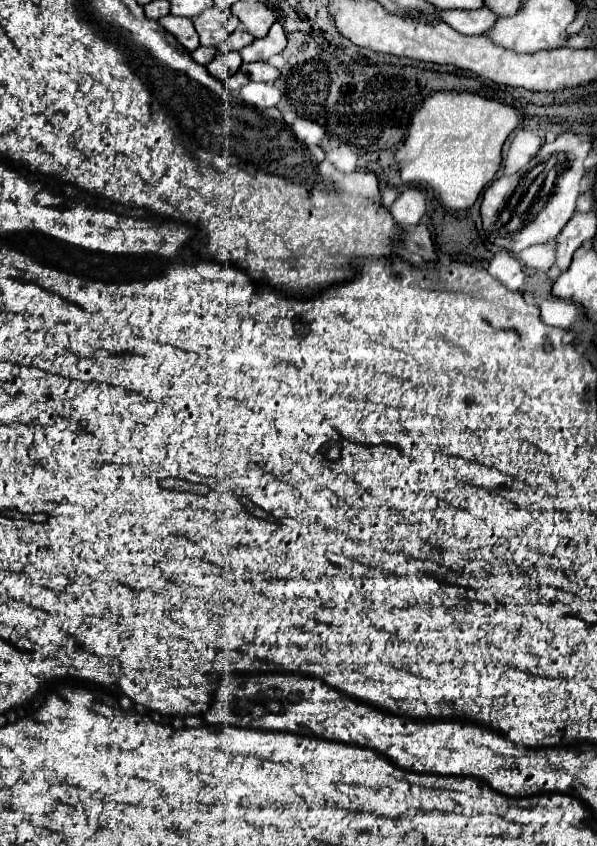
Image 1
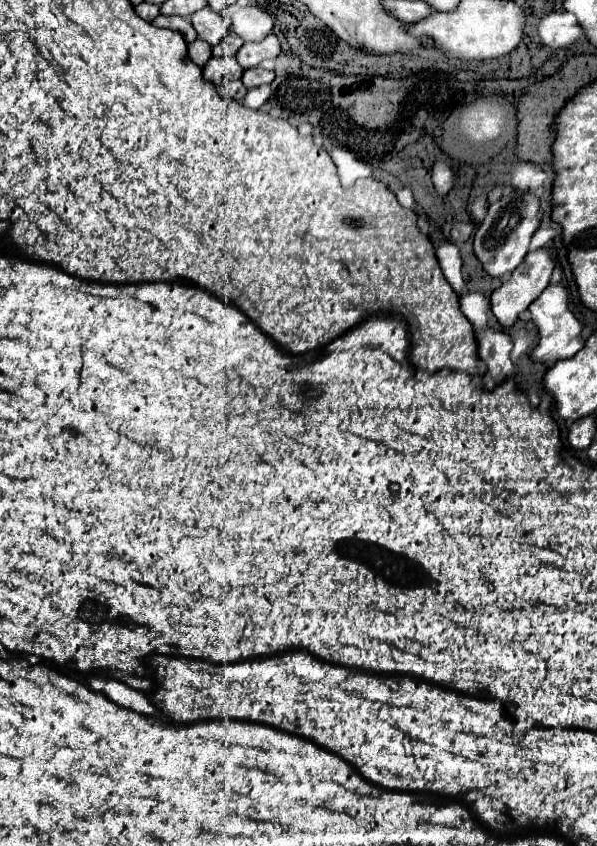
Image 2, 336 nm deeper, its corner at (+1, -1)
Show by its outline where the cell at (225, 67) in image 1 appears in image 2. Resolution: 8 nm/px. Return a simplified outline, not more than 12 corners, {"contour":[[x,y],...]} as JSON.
{"contour":[[211,57],[203,77],[219,87],[241,79],[235,57]]}

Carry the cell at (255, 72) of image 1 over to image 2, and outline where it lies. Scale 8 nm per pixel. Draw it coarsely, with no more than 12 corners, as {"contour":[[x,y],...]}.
{"contour":[[263,67],[245,69],[241,81],[247,89],[271,83],[273,71]]}

